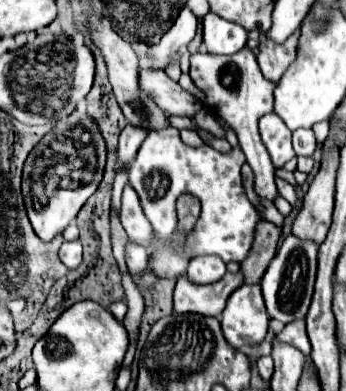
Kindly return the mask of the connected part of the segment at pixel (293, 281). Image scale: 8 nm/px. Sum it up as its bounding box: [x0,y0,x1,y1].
[261,236,317,324]

